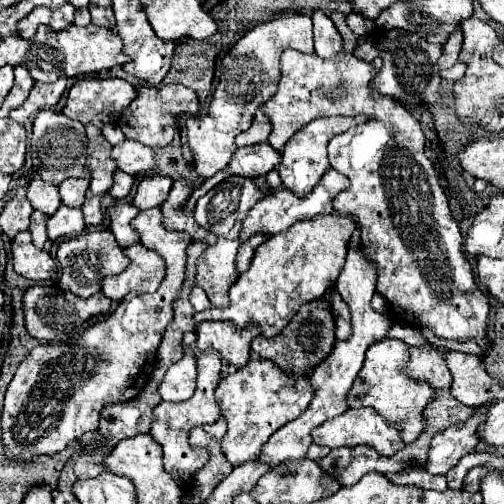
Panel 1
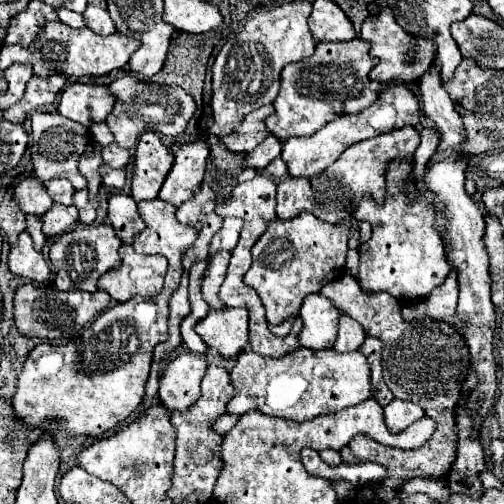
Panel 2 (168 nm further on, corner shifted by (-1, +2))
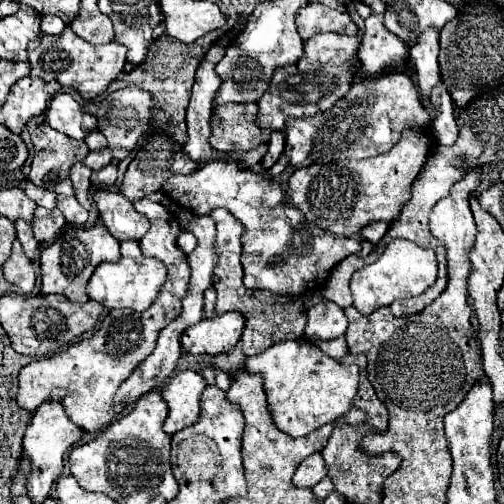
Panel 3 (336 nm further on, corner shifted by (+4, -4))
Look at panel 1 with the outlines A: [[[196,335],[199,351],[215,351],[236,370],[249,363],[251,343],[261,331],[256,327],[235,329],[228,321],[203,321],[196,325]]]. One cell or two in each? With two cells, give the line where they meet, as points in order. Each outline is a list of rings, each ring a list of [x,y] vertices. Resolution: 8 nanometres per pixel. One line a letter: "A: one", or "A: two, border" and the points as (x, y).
A: one

